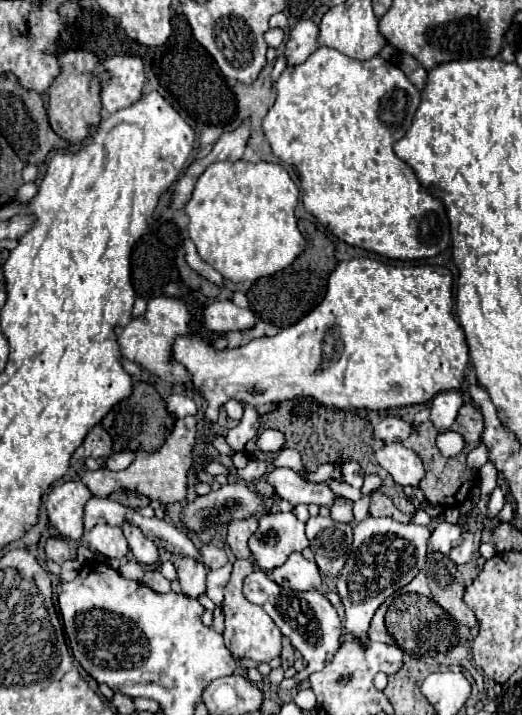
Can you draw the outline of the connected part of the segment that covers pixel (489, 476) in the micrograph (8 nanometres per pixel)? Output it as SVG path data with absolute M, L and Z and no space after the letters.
M487 462L481 470L479 470L479 486L481 486L481 496L487 496L493 492L493 488L497 486L497 470L491 462Z

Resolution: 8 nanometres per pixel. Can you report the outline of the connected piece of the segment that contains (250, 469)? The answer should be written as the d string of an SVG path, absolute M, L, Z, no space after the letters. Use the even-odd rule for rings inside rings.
M249 458L249 462L247 462L245 468L233 470L233 472L235 472L239 478L243 478L243 480L253 482L253 480L257 480L257 478L265 472L265 462L257 462L255 458Z

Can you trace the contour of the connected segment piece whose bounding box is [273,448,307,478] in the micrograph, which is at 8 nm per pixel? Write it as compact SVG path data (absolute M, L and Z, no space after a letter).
M283 448L283 450L277 454L277 458L273 460L273 464L275 464L275 466L291 468L291 470L295 470L297 474L301 474L303 478L307 478L307 472L305 472L305 470L303 470L303 466L301 466L301 456L299 456L299 452L297 452L297 450Z

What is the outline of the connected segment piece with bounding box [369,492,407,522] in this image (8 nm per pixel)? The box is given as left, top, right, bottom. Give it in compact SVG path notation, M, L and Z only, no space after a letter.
M373 492L371 494L371 510L369 510L373 516L389 516L389 518L395 518L395 520L401 520L401 522L407 522L407 518L403 518L405 514L397 512L397 508L393 508L393 502L381 494L381 492Z

